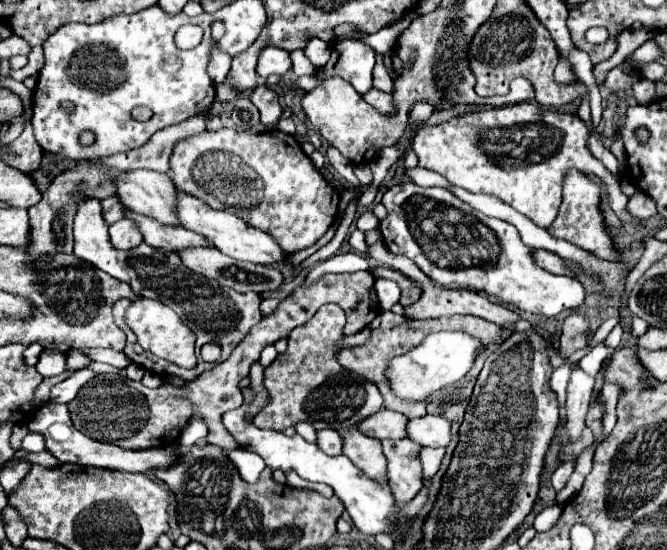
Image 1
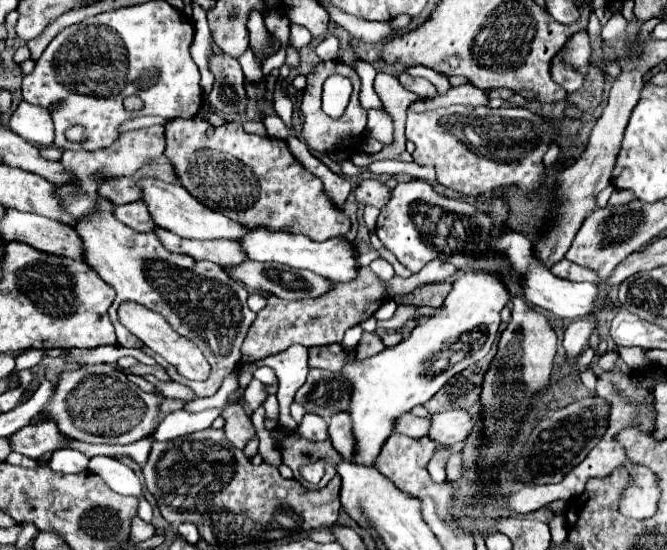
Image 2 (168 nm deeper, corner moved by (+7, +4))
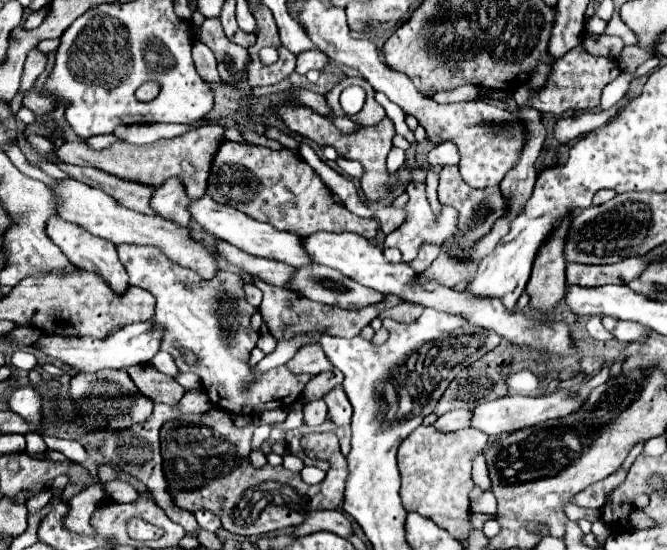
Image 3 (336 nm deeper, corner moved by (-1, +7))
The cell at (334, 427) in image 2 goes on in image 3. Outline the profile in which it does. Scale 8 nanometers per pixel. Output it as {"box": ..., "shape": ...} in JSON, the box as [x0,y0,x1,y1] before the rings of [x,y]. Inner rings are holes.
{"box":[324,388,352,426],"shape":[[[334,388],[326,394],[324,398],[326,406],[328,406],[328,418],[330,422],[334,422],[336,426],[350,426],[350,418],[352,418],[352,406],[344,394],[342,388]]]}

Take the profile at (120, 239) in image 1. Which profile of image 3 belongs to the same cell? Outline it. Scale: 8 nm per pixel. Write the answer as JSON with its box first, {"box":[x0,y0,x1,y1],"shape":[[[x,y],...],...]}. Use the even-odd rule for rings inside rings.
{"box":[150,178,190,226],"shape":[[[170,178],[158,190],[154,190],[150,208],[164,220],[170,220],[178,226],[188,226],[188,202],[190,200],[186,198],[184,190],[180,190],[180,182],[176,182],[176,178]]]}

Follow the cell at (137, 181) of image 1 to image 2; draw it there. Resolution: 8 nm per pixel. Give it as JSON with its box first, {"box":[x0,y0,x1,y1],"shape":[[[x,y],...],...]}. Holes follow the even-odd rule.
{"box":[138,177,250,241],"shape":[[[148,177],[148,179],[138,181],[138,185],[144,191],[142,199],[146,201],[156,225],[160,225],[162,229],[168,229],[168,231],[172,231],[172,233],[176,233],[180,237],[188,237],[188,239],[232,239],[232,241],[238,241],[246,233],[250,233],[248,227],[224,217],[222,213],[214,213],[206,205],[200,205],[200,201],[196,201],[196,197],[192,197],[180,183],[164,183],[164,181]]]}

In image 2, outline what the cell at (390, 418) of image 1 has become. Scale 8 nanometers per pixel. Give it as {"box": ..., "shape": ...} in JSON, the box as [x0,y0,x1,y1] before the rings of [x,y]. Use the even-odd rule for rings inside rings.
{"box":[396,413,430,437],"shape":[[[412,413],[404,415],[396,423],[396,433],[406,433],[408,437],[424,437],[430,429],[430,415],[428,417],[416,417]]]}

